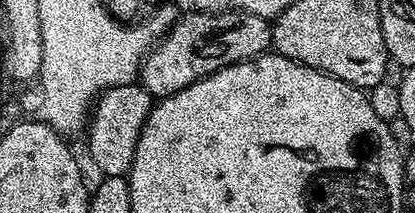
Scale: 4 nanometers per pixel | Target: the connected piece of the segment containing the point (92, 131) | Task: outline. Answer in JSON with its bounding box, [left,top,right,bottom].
[89,84,155,178]

